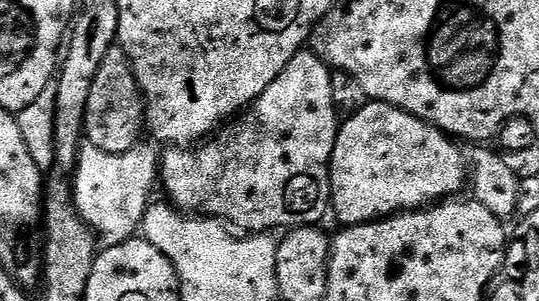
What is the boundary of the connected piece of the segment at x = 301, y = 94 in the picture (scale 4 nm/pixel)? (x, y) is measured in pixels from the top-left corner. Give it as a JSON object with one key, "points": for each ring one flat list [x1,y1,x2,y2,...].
{"points":[[312,50,297,52,291,58,291,62,287,62,287,66,281,71,279,78,275,78,275,82,271,82,271,86,267,86,267,90,263,90,263,94,259,94,259,98,249,105,247,111,240,118,226,123,216,135,206,139,200,146,194,148,189,146,166,147,159,156,159,184,160,187,165,187,165,192,170,197,165,196,171,201,173,208,185,214,200,214,203,217,216,217,226,225,236,226,238,229,244,230,249,234,269,234,274,231,272,228,292,230,302,226,320,225,322,223,320,220,324,218,325,212,327,216,331,208,333,187,329,185,329,163,333,157,333,147,335,146,335,138,337,137,339,127,337,108,331,98,332,77,333,72,329,65,326,64,325,61,320,60]]}

